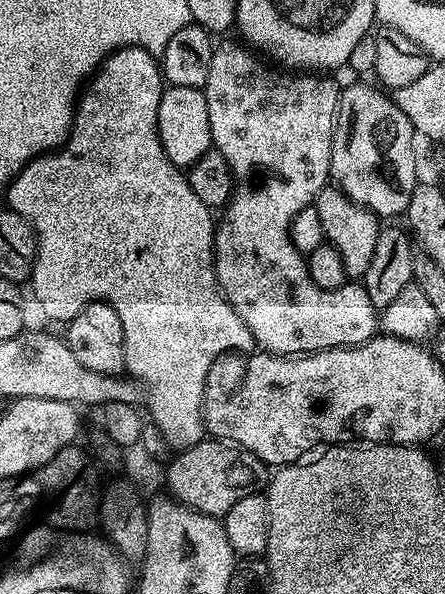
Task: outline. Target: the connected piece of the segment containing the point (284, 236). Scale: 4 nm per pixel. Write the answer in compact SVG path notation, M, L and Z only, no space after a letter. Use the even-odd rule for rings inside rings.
M220 43L216 47L213 58L209 62L207 86L203 89L205 98L209 102L211 143L214 151L220 152L231 168L233 181L231 199L227 201L221 212L223 221L220 219L215 229L215 277L219 283L219 289L223 292L224 298L231 303L233 310L237 310L237 314L245 322L245 326L249 326L256 345L262 351L273 352L276 356L297 356L308 352L329 350L330 348L351 348L354 344L364 344L366 340L376 335L379 327L379 312L373 306L367 291L363 289L362 283L348 282L342 284L337 290L321 290L315 285L313 278L309 278L304 253L299 252L297 246L293 246L289 235L295 215L301 210L312 207L320 190L328 187L331 174L331 147L333 146L333 134L335 133L335 115L339 112L340 85L335 85L327 77L330 75L327 74L296 74L291 70L280 70L278 67L260 59L250 47L244 46L242 43L239 44L222 45Z

